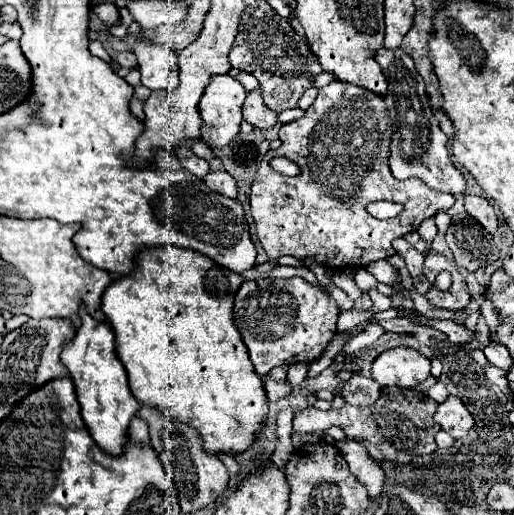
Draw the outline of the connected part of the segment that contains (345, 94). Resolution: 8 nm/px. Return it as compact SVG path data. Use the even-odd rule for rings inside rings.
M334 81L324 89L320 89L316 101L302 117L312 119L296 119L280 127L282 147L276 151L268 151L264 155L252 183L250 211L256 223L258 239L264 245L264 251L270 261L276 261L282 255L292 255L300 261L304 261L306 257L314 259L316 263L332 271L344 271L348 267L360 269L378 259L388 259L390 255L394 255L396 253L392 247L394 239L416 231L424 219L432 217L440 209L450 209L454 205L454 195L438 193L426 187L424 183L418 183L418 179L396 181L392 177L388 169L390 115L386 111L384 95L378 95L358 85ZM276 155L294 161L300 167L300 173L296 177L282 177L276 171L272 171L268 161ZM372 201L402 203L404 211L392 221L380 221L366 211L366 205Z

